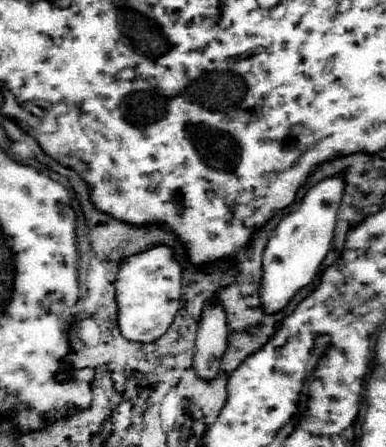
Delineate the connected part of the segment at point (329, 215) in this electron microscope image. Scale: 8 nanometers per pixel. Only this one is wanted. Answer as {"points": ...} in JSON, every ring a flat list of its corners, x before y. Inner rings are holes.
{"points":[[340,177,324,179,300,201,300,205,294,209,294,213,288,213,278,227,274,229,266,249,264,249,264,267,262,267,262,281,260,281,260,303,264,313,278,313,282,311,290,299,306,285,312,283,316,277,322,259,330,251,330,243,334,237,334,223,336,223,336,211,342,199,344,181]]}

